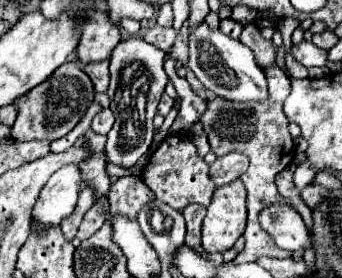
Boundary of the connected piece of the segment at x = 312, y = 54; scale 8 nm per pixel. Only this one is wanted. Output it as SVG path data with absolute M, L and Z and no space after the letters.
M302 41L292 45L292 57L302 63L304 67L324 67L326 65L326 51L316 47L310 41Z

